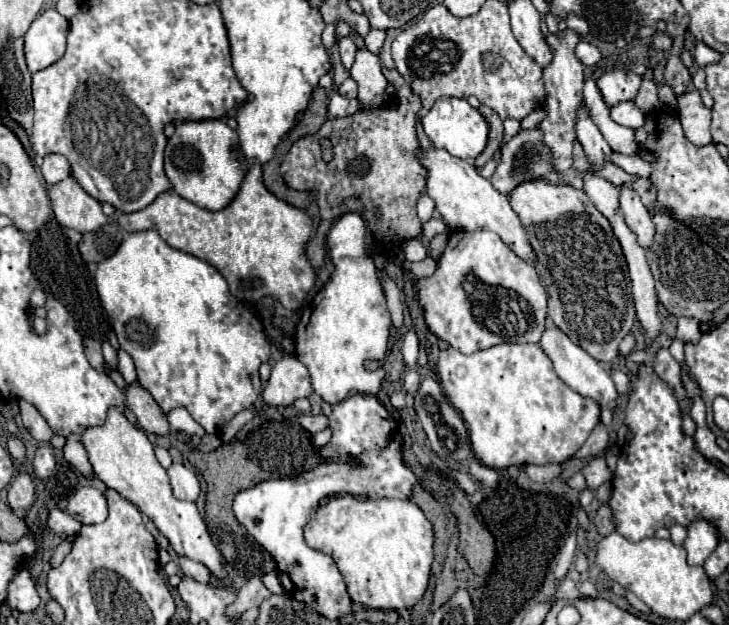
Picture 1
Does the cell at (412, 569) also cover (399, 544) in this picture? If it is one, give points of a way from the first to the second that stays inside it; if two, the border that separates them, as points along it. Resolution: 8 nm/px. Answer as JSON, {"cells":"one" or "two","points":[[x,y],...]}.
{"cells":"one","points":[[409,556]]}

